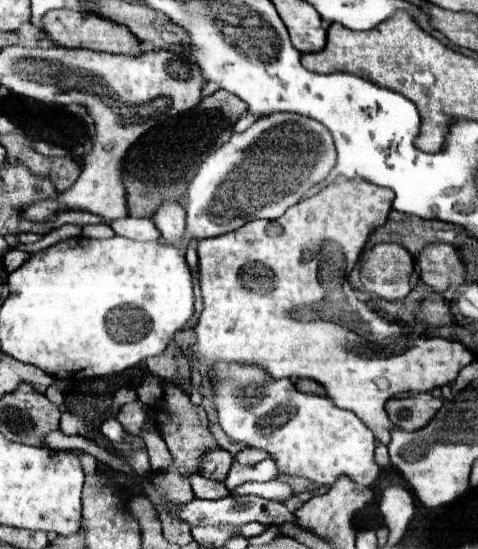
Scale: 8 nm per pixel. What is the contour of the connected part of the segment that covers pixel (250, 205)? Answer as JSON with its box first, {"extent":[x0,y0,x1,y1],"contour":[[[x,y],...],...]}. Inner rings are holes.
{"extent":[186,113,336,245],"contour":[[[270,113],[244,133],[234,133],[198,169],[186,189],[186,245],[190,239],[216,237],[252,219],[278,219],[314,185],[324,181],[336,163],[330,131],[304,115]]]}

